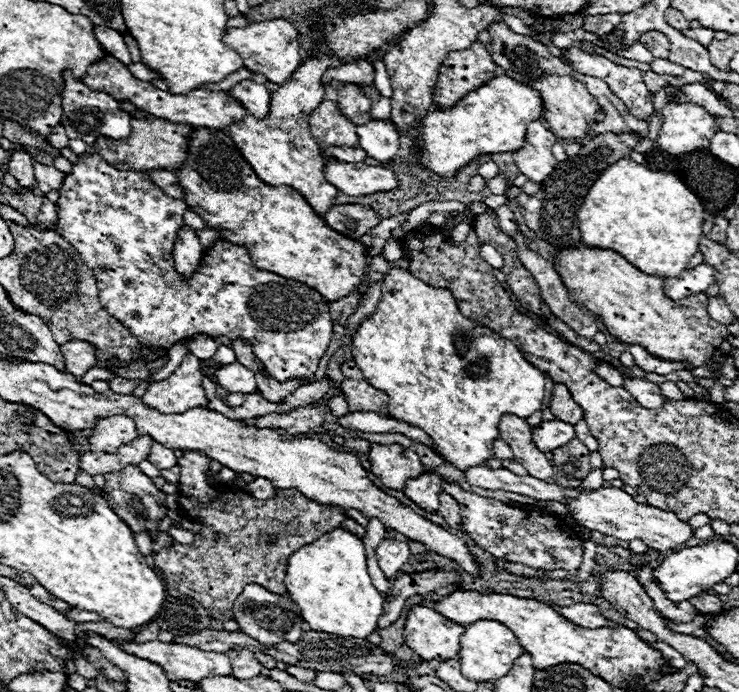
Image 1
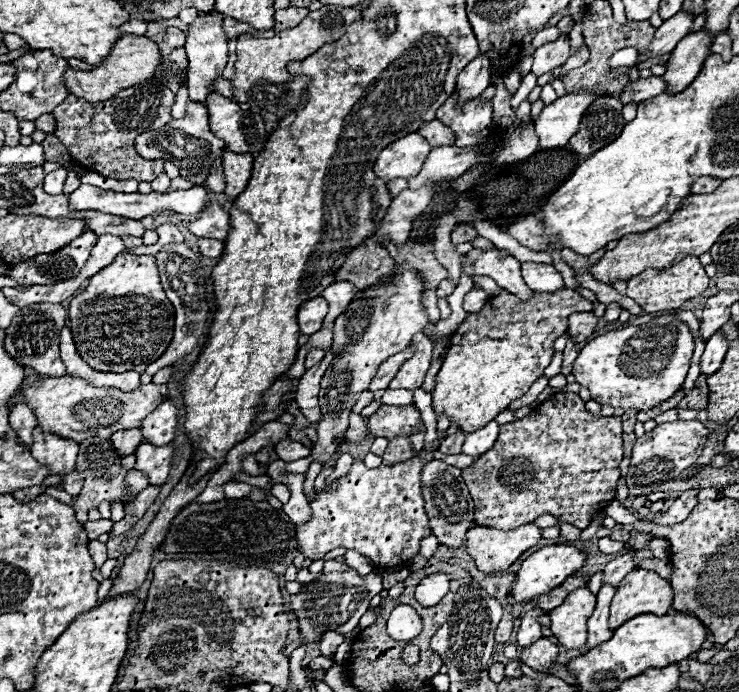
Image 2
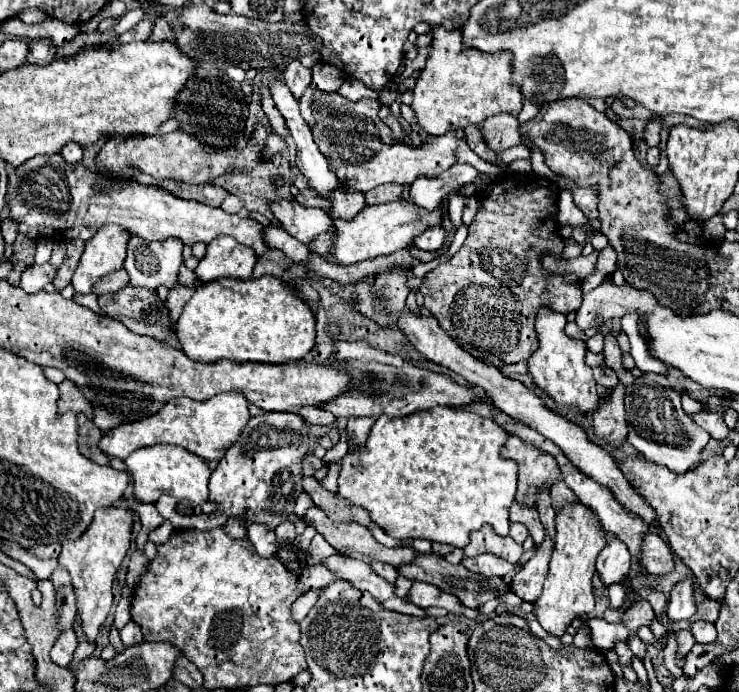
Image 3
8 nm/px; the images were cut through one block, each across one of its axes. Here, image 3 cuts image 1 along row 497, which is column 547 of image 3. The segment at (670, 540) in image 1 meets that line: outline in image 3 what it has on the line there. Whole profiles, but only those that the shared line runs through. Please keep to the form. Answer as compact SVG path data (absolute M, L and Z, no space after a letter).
M568 502L556 512L556 546L550 560L550 572L544 590L534 604L538 622L552 636L562 636L566 626L582 614L594 610L592 578L596 574L596 558L608 544L610 534L604 530L596 512L582 502Z

